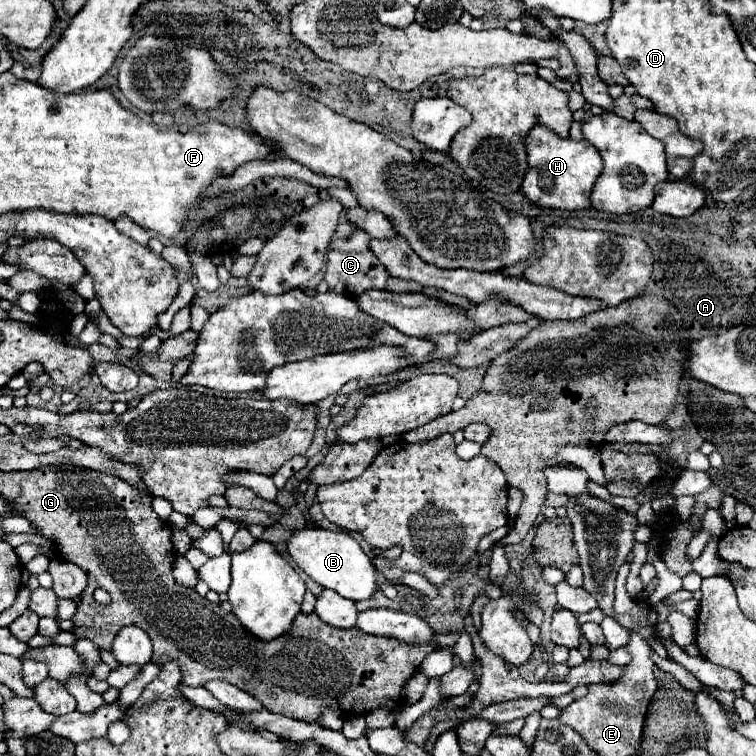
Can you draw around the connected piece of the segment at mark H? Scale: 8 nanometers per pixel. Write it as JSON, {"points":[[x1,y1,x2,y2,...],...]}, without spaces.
{"points":[[533,127,527,135,527,155,529,167,521,189,533,203,561,211,577,211,591,207,591,189,603,171,603,161,589,141,561,139,545,127]]}

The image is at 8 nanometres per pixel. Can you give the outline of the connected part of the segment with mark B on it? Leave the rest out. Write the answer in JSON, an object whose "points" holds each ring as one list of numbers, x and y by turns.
{"points":[[303,527,295,531,287,541,287,551,293,561,319,585,337,591,341,597,351,601,369,599,377,589,375,567,371,559,361,551,359,543,345,531,327,531,327,529,311,529]]}

